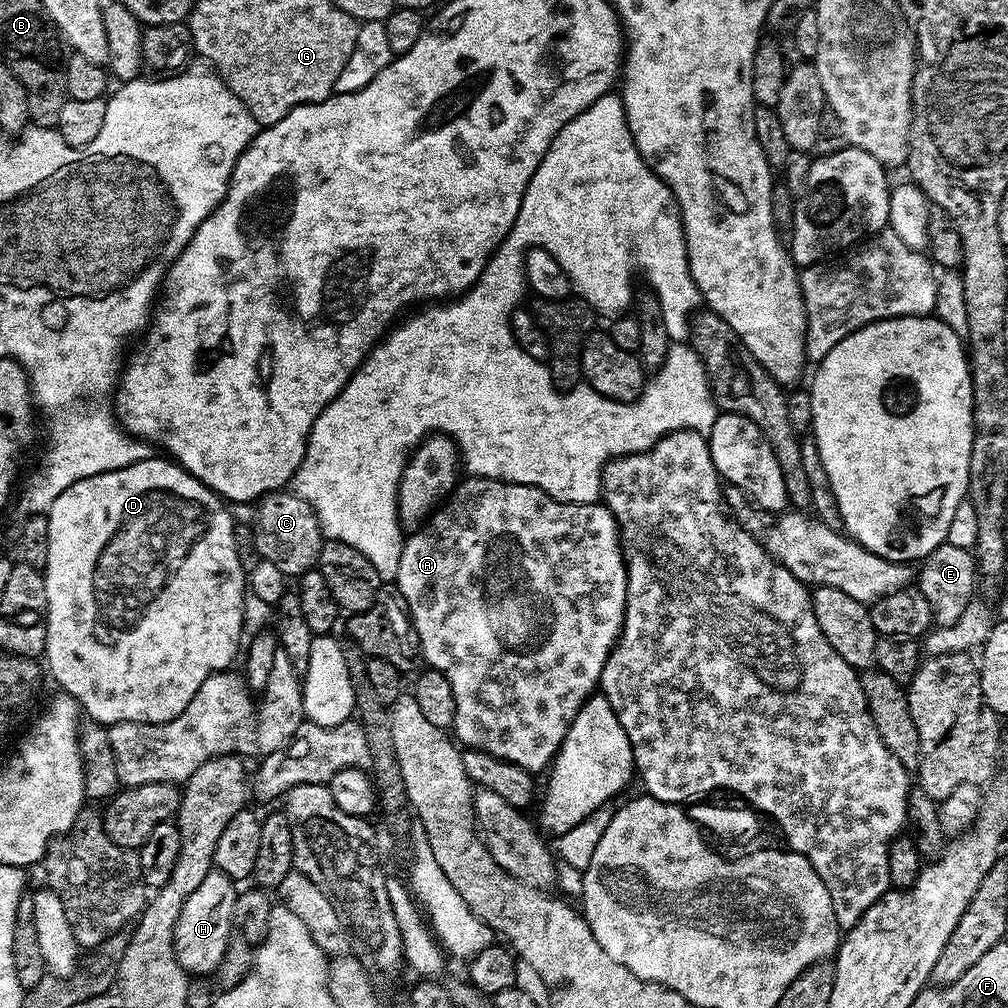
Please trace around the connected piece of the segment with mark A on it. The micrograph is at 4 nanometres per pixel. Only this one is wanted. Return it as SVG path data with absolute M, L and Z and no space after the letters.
M485 476L467 479L461 479L447 499L420 525L420 529L405 539L394 584L395 587L400 587L399 599L411 619L412 627L416 629L416 639L427 667L437 668L439 672L446 674L450 690L454 690L455 739L464 748L477 748L486 754L494 754L533 774L539 774L540 771L543 773L556 759L556 751L562 746L578 710L597 691L608 656L620 638L626 610L628 577L620 527L616 525L615 518L603 502L567 504L550 498L545 492L529 484L511 484Z

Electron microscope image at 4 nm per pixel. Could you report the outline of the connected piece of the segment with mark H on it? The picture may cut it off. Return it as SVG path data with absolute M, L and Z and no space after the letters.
M214 870L206 874L198 890L186 898L186 906L182 906L182 914L178 914L178 922L174 926L174 950L180 965L193 977L204 978L215 973L218 962L222 962L222 954L226 954L226 942L232 929L237 895L238 888L234 881L225 872Z

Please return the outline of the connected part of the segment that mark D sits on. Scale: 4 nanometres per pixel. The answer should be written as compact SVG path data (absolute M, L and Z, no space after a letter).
M153 458L143 460L137 464L126 466L122 470L110 470L106 474L94 474L94 478L82 478L78 482L74 482L74 486L70 486L70 490L62 490L62 494L58 494L58 498L54 498L54 506L50 506L50 510L46 513L48 525L50 526L50 554L46 554L46 566L43 568L44 585L46 586L46 602L48 603L48 629L46 630L46 646L44 647L44 656L48 660L48 668L52 671L52 676L61 684L63 691L75 698L77 704L85 713L88 712L93 721L97 724L111 726L118 722L142 722L143 724L161 724L167 720L178 718L178 714L182 714L182 710L186 710L186 706L190 706L190 698L194 698L194 694L198 694L198 686L202 686L202 682L206 682L206 678L213 676L215 672L223 672L229 667L228 664L236 656L236 651L241 651L240 638L245 635L243 630L244 620L244 603L246 601L246 574L242 570L242 566L238 562L238 550L234 546L234 534L236 533L236 524L232 516L228 513L229 505L225 503L221 497L217 496L212 489L207 488L198 478L190 475L185 468L181 468L179 464L171 459Z

